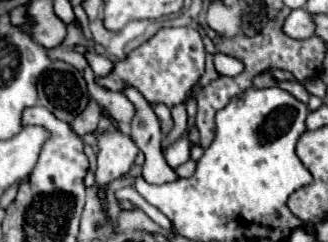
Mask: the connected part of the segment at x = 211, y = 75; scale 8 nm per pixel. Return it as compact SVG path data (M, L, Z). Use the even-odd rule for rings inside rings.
M207 54L206 55L206 63L205 63L205 74L201 76L198 83L201 87L206 86L211 81L217 79L219 74L216 73L214 63L213 63L213 55Z

